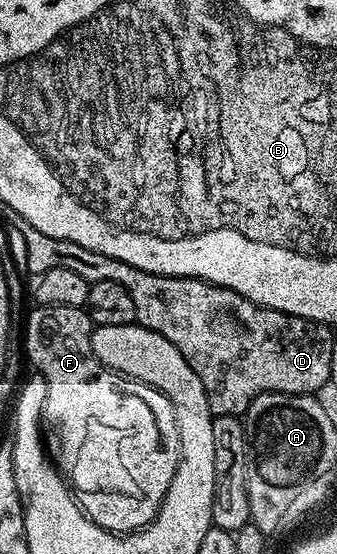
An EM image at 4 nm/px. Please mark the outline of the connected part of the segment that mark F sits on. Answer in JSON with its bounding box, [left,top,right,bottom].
[24,306,180,533]

